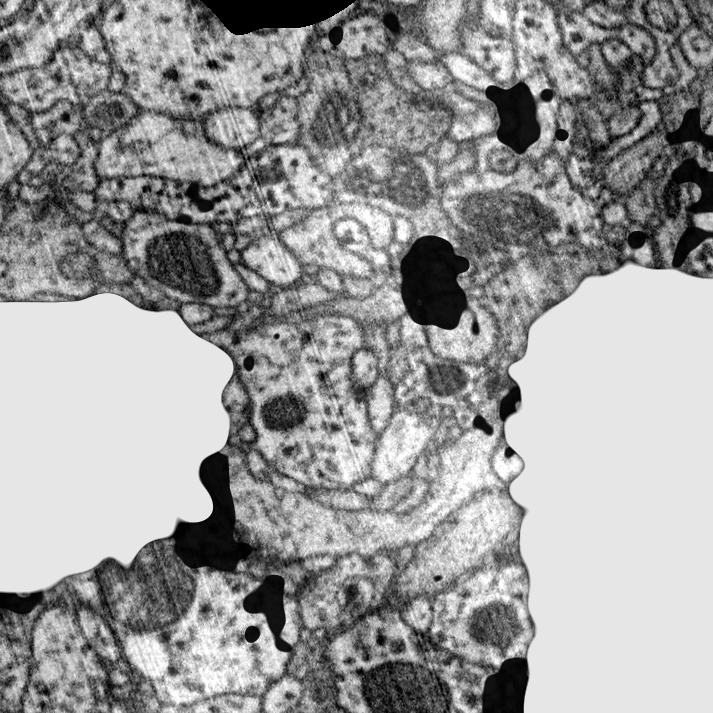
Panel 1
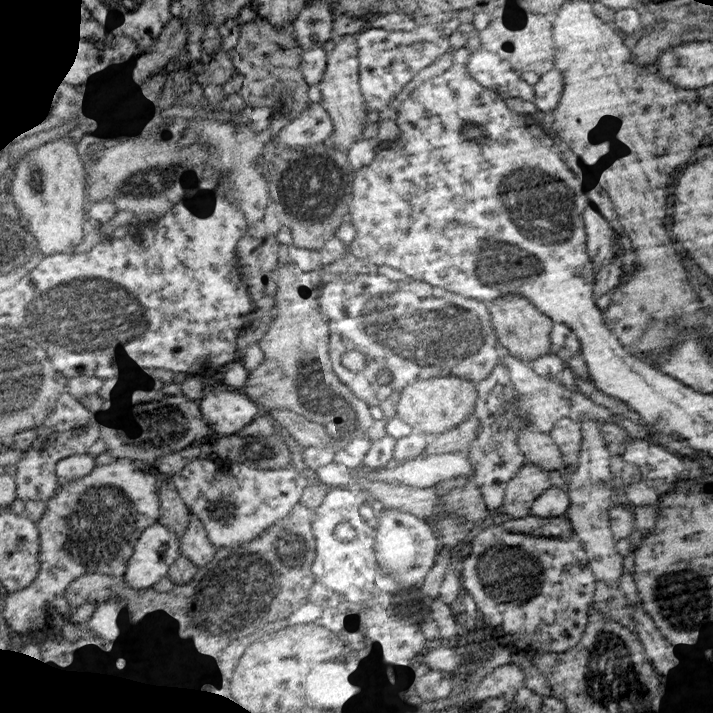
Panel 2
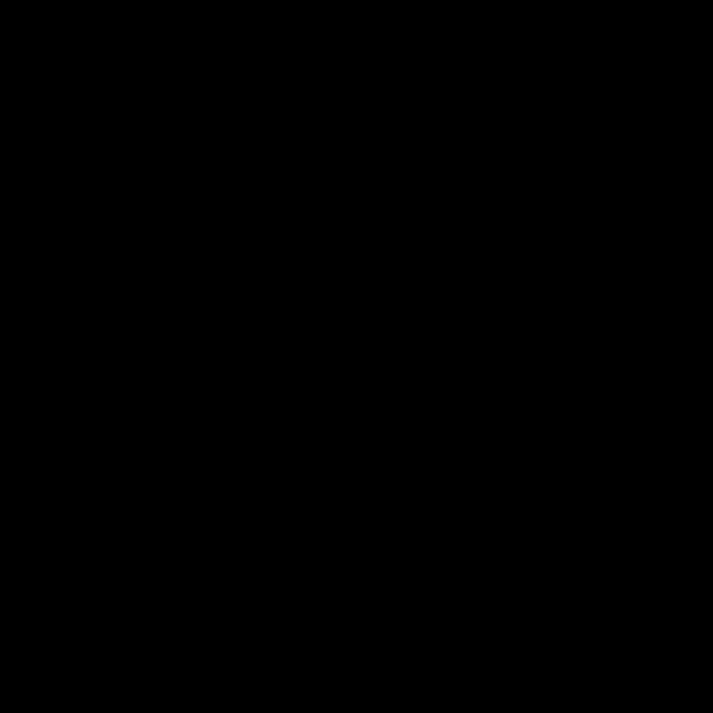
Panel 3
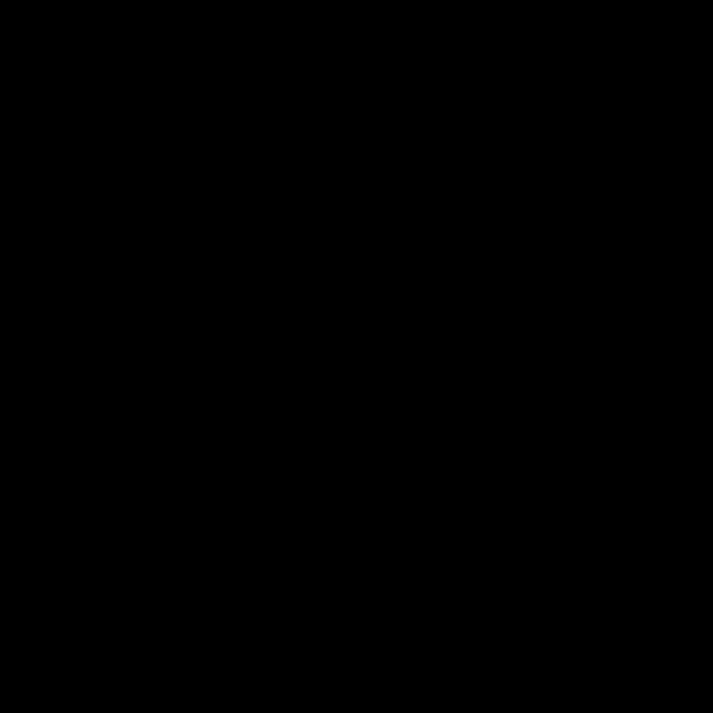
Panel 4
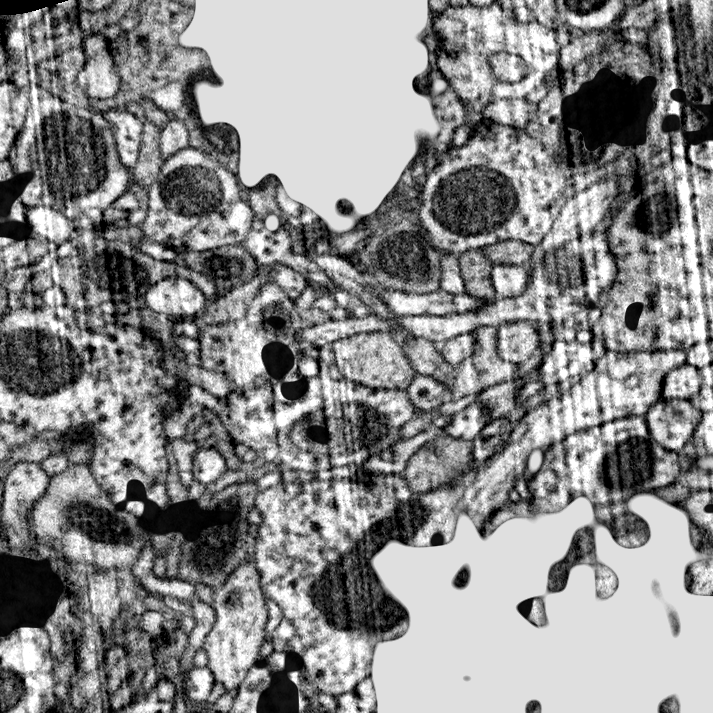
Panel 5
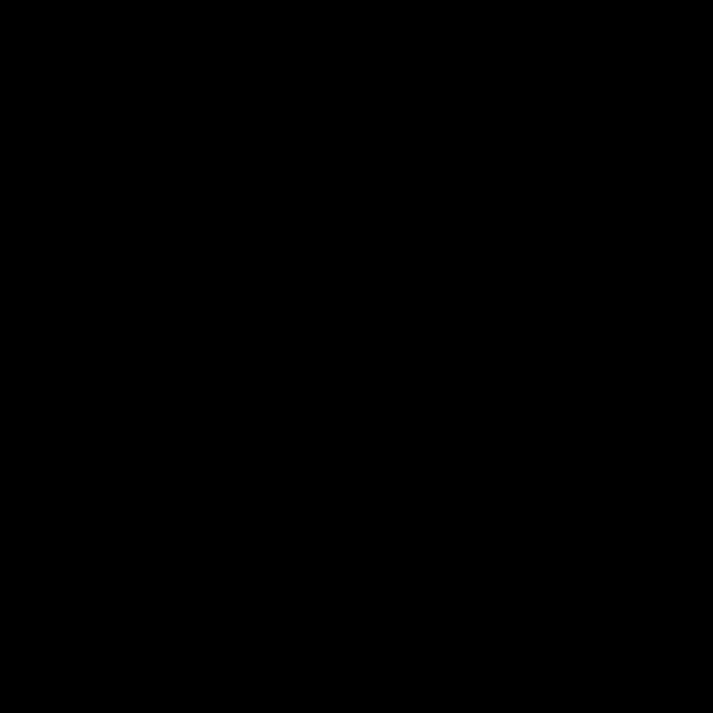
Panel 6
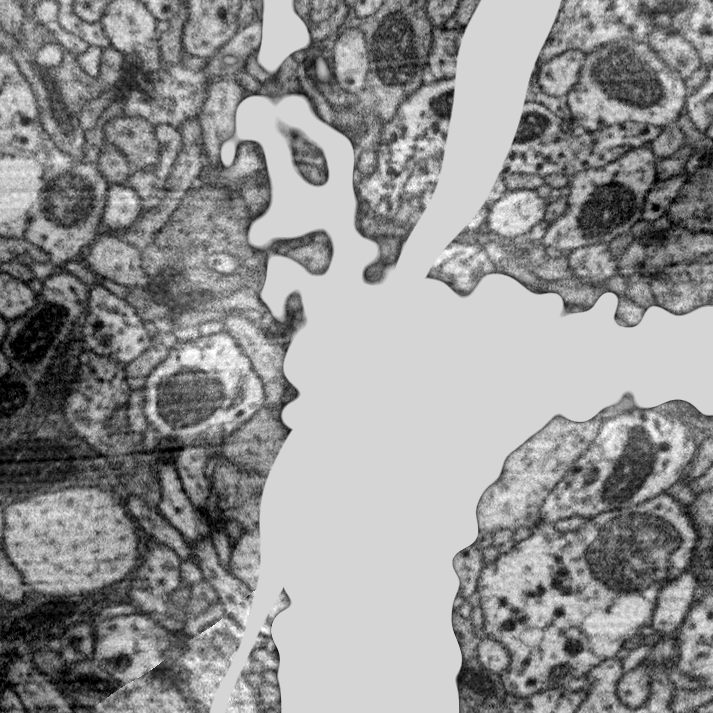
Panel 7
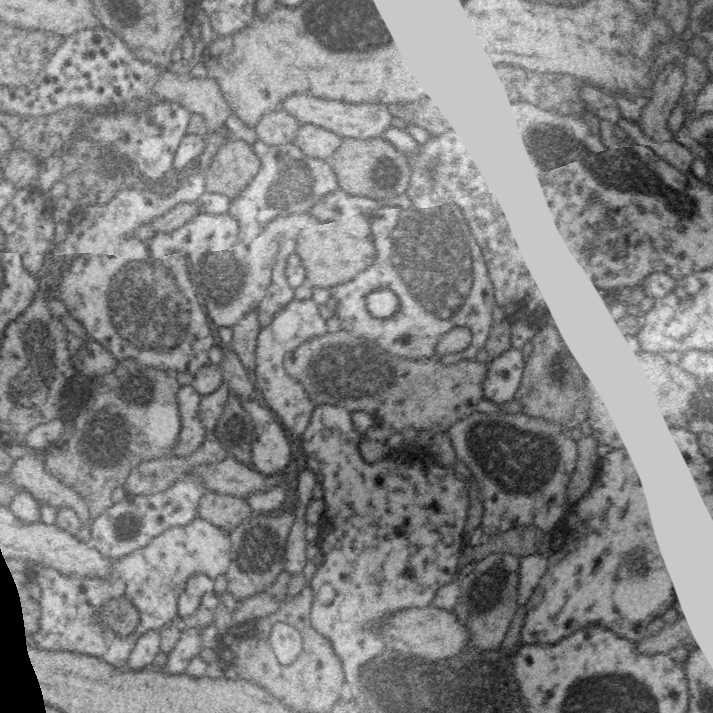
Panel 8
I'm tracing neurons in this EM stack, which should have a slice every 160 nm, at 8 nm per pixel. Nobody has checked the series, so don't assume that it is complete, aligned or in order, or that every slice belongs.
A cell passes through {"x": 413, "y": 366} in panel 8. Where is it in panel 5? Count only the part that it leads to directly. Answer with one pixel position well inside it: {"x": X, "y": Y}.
{"x": 247, "y": 349}

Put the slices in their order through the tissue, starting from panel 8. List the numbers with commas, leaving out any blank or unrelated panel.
8, 2, 5, 7, 1

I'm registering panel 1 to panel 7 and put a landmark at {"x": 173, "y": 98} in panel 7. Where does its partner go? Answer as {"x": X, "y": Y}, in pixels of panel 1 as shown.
{"x": 576, "y": 145}

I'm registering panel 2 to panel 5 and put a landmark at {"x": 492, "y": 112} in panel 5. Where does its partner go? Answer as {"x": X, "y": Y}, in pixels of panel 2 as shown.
{"x": 512, "y": 666}

